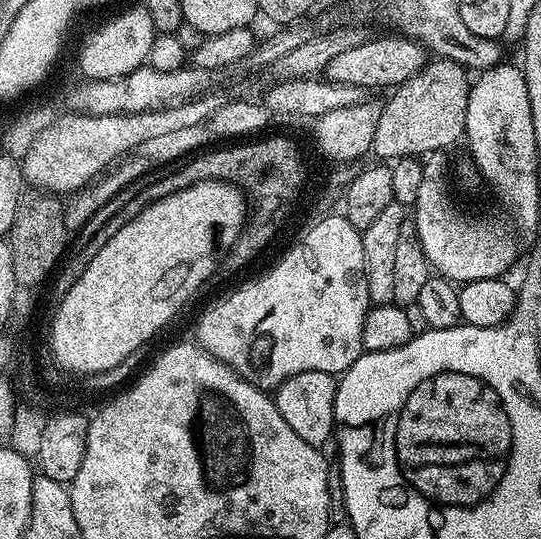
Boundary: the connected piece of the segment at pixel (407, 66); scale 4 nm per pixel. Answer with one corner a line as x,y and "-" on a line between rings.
380,34
369,44
357,46
354,50
339,54
338,58
330,62
326,69
326,76
334,83
349,84
365,90
371,90
371,88
392,90
418,75
429,60
429,53
419,40
410,40
399,34
393,34
393,36

